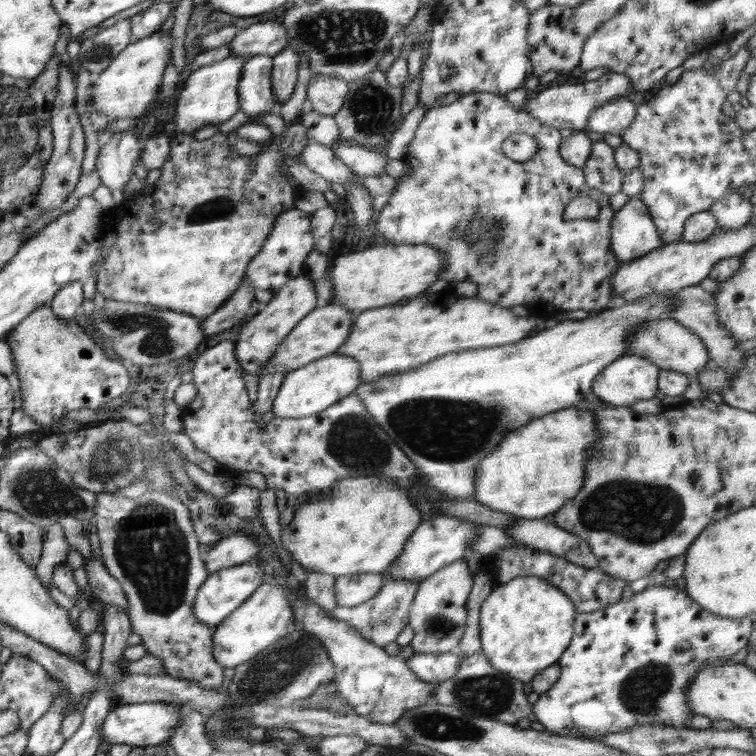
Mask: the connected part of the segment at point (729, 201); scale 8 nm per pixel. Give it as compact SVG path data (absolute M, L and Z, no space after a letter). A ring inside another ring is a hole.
M731 191L709 208L718 221L718 230L742 229L752 216L753 204L747 194Z

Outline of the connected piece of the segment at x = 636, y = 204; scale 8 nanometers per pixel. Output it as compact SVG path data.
M631 198L614 212L610 224L611 251L620 262L629 262L665 246L640 198Z

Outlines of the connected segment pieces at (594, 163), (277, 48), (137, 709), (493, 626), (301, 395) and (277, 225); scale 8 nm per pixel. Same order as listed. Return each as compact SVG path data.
M595 137L590 156L581 167L586 184L609 196L620 192L623 180L614 160L614 150L602 137Z
M279 21L262 22L250 28L244 28L234 39L228 42L230 56L252 57L258 55L276 56L286 49L290 42L287 28Z
M164 701L120 704L116 710L112 710L106 720L101 733L101 743L108 739L112 746L114 744L124 744L133 747L148 747L160 745L163 741L170 742L171 737L179 728L181 713L176 707L164 703Z
M535 576L512 578L497 585L480 607L481 652L498 670L528 683L564 654L578 613L570 597L548 581Z
M332 353L289 372L274 399L272 413L276 417L293 419L318 414L350 393L354 393L362 384L361 367L356 359Z
M292 208L292 210L279 214L276 222L272 224L272 233L264 242L260 253L252 258L246 272L245 281L252 285L255 300L262 306L268 305L275 293L284 284L305 273L306 260L316 245L310 227L310 219L309 213L302 212L298 208Z

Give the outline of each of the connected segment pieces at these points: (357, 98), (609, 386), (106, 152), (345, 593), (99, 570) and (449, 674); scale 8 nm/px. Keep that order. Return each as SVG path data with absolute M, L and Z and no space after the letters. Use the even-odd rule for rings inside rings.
M379 67L364 78L348 81L348 96L338 112L333 115L338 125L339 137L343 142L364 146L367 149L386 151L388 140L391 140L392 125L400 118L403 85L392 86L388 83L385 73Z
M623 355L616 358L615 362L606 366L595 377L591 392L610 405L628 407L639 400L654 398L656 392L659 391L657 383L660 372L661 369L647 358L642 358L638 355Z
M130 131L113 134L100 148L94 171L98 172L101 184L107 186L111 192L112 200L116 204L122 203L126 184L134 174L134 166L140 164L140 154L144 150L144 142L138 141L138 136Z
M356 573L335 577L334 590L338 606L358 606L372 598L382 587L383 573Z
M85 558L81 564L85 567L88 577L88 587L92 587L92 593L98 597L105 605L116 606L118 610L128 613L128 599L126 593L115 578L102 565L102 562L96 559L88 560Z
M458 651L441 652L440 654L414 654L406 661L406 664L418 678L438 684L456 676L462 656Z

